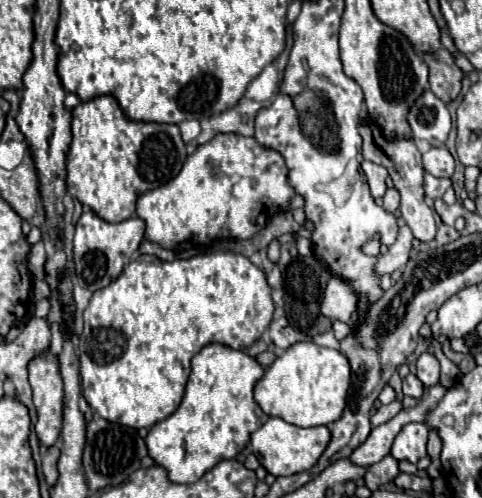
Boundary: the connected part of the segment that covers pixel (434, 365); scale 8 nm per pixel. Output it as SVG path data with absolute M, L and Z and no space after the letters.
M422 353L416 361L416 369L418 369L418 379L424 383L424 387L436 385L438 383L438 375L440 375L440 363L432 353Z

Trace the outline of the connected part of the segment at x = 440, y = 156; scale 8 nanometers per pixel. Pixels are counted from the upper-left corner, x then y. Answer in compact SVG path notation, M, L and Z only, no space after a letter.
M432 147L422 155L422 161L424 161L424 169L434 177L452 177L454 173L454 157L448 153L446 147L440 149Z

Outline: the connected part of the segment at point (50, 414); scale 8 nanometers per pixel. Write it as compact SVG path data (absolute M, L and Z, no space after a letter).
M38 355L30 361L30 385L34 391L34 405L38 421L34 425L42 447L52 447L58 441L62 427L62 379L58 373L58 361L50 355Z

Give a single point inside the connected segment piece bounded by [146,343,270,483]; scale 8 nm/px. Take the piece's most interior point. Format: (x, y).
(214, 421)

